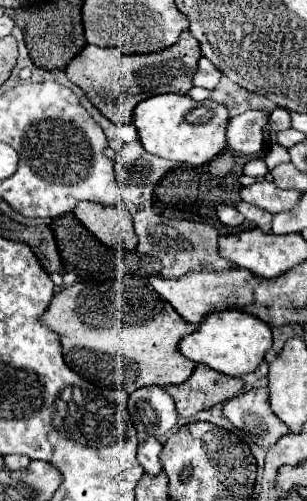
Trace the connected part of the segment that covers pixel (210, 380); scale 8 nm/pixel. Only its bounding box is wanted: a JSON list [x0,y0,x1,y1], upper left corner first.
[165,365,243,417]

